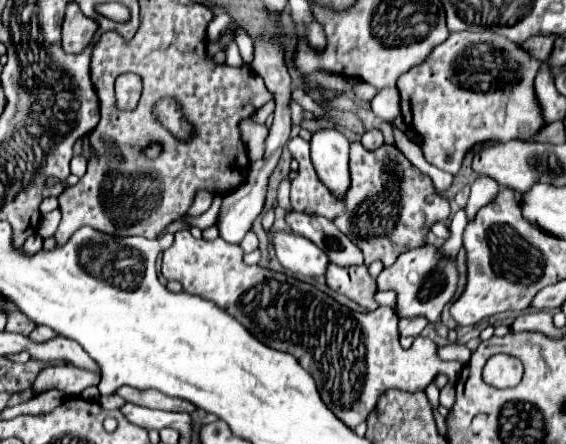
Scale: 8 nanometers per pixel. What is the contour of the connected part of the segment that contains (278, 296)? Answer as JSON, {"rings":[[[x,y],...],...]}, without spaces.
{"rings":[[[180,230],[174,234],[174,244],[164,250],[162,258],[162,274],[166,280],[178,280],[184,286],[184,292],[202,296],[212,300],[216,306],[234,316],[250,334],[254,334],[260,342],[274,350],[290,352],[298,358],[298,362],[314,376],[318,392],[324,404],[350,428],[356,428],[360,422],[368,418],[368,414],[376,408],[382,390],[426,390],[430,382],[438,374],[446,374],[449,381],[456,382],[462,370],[462,364],[444,361],[438,356],[438,346],[430,338],[418,336],[418,340],[404,350],[398,342],[398,326],[388,322],[388,308],[378,306],[372,312],[354,312],[334,298],[326,296],[316,286],[290,278],[280,272],[272,272],[260,266],[246,266],[242,262],[242,250],[238,244],[230,244],[222,238],[216,240],[196,240],[188,230]]]}

